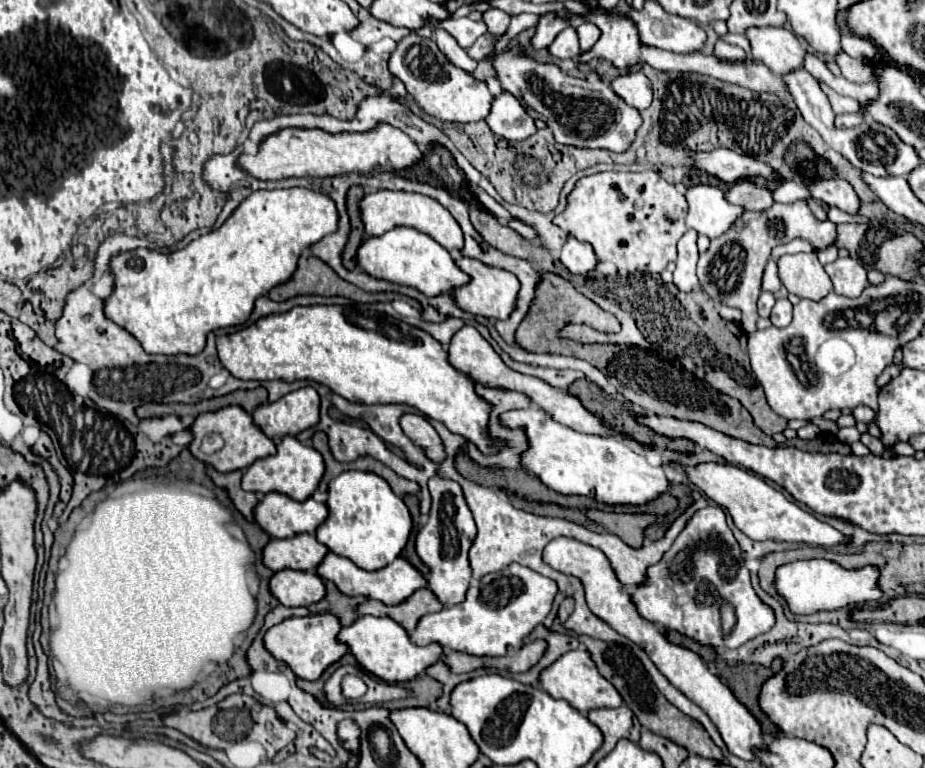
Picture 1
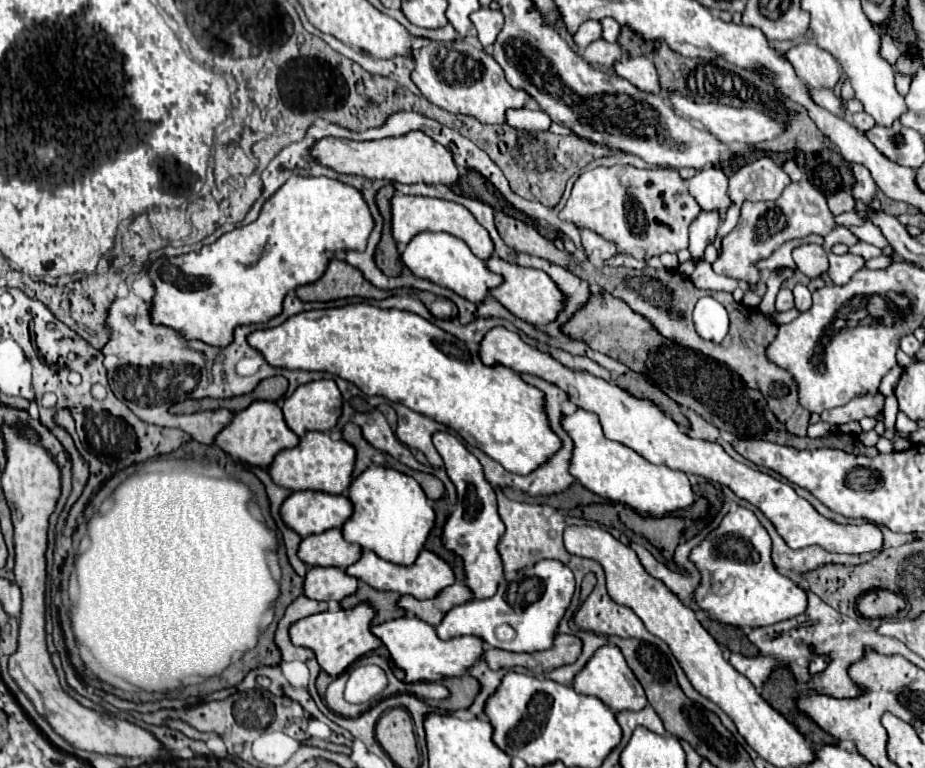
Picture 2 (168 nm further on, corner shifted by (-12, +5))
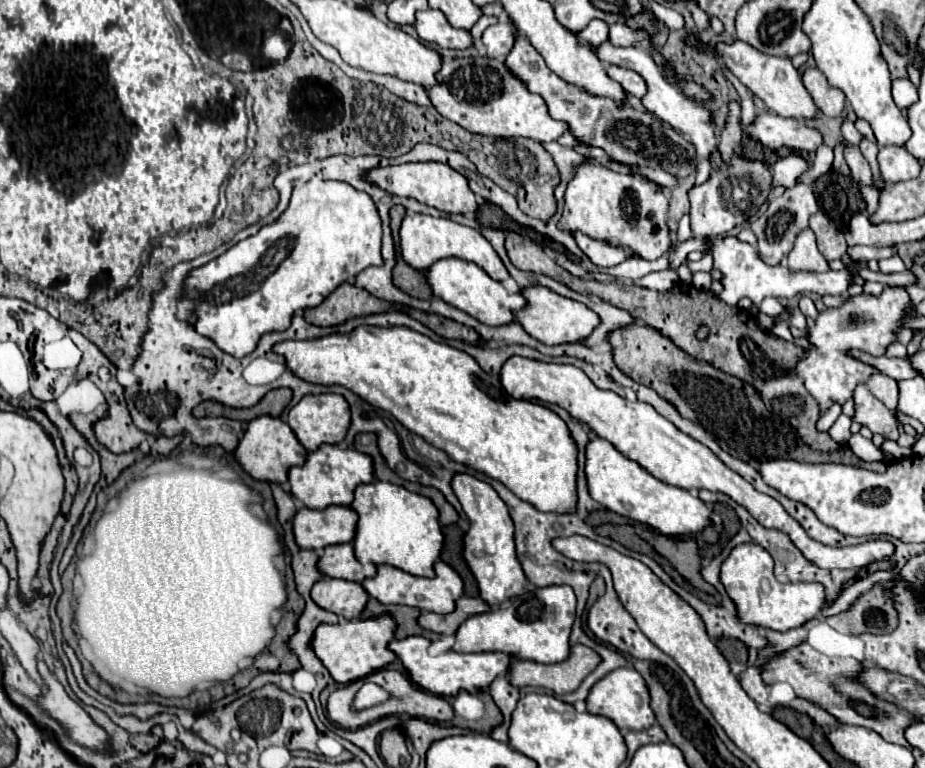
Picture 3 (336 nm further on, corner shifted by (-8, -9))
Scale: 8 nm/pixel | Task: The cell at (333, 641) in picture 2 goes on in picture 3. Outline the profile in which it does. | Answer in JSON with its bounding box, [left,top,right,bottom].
[310,614,396,684]

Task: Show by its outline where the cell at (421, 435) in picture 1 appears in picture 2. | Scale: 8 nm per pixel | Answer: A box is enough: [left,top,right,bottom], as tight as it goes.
[434,432,506,598]

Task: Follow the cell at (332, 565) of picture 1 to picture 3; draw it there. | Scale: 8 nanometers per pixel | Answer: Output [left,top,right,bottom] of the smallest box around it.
[362,562,462,614]

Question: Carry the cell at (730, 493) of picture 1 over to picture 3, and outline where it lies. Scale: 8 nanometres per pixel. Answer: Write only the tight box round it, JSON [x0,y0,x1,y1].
[500,356,894,568]

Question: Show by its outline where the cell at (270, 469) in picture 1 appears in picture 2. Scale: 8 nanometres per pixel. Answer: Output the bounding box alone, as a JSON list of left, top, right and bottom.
[270,432,356,494]

